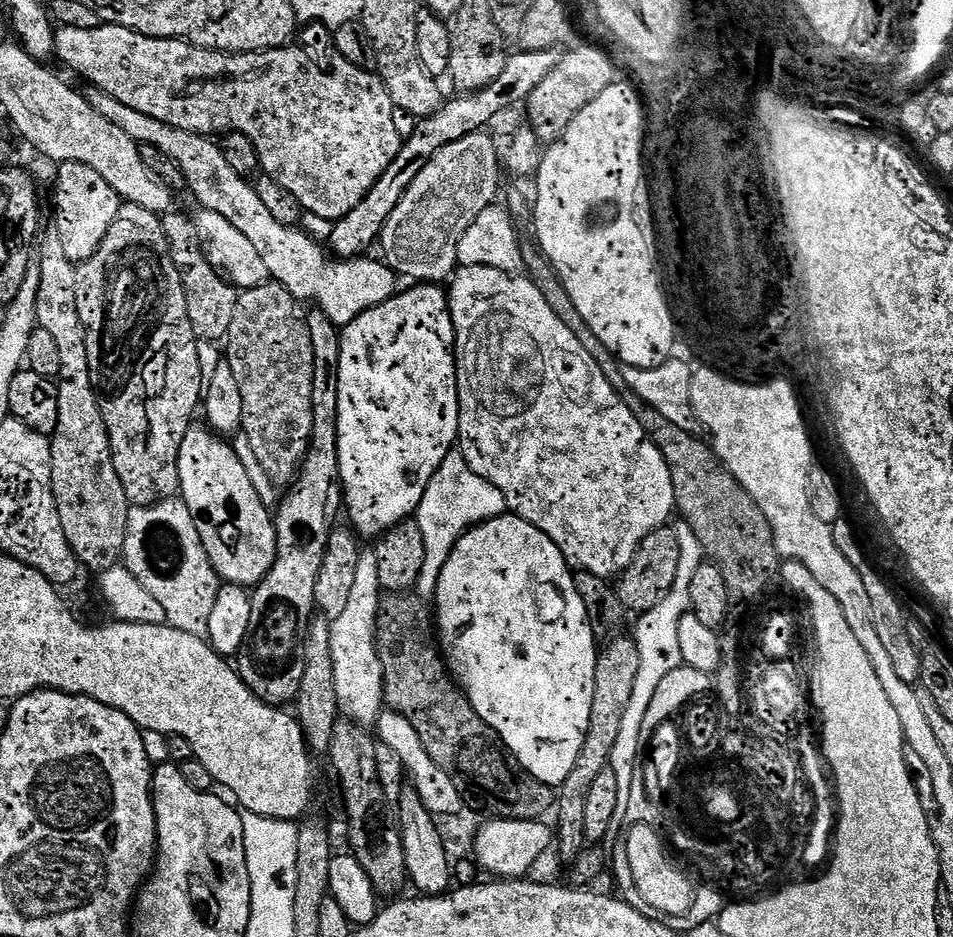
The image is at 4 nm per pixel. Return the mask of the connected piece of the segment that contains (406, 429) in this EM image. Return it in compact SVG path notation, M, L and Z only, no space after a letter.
M432 282L417 283L417 288L412 288L409 292L404 290L397 291L395 296L391 296L386 302L382 302L378 306L374 306L370 310L366 310L361 316L356 316L354 322L343 325L340 334L340 345L342 346L342 358L338 362L338 466L340 467L340 487L342 489L342 508L352 521L351 527L355 529L361 537L372 536L371 538L379 538L388 532L394 526L405 523L409 518L415 517L416 508L422 502L422 494L426 494L426 486L430 486L430 478L434 478L434 474L438 470L438 466L442 466L442 462L448 456L449 452L457 447L458 437L460 434L460 403L458 402L458 374L456 373L456 331L454 330L454 322L452 315L448 309L448 294L443 287L437 286Z

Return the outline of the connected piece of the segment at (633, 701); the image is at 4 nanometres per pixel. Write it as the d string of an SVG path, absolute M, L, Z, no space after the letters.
M683 522L675 525L678 534L678 574L674 577L674 586L654 606L654 610L639 613L634 631L634 639L638 646L638 679L634 681L634 695L630 698L630 706L622 718L622 730L618 738L614 741L614 750L610 754L610 766L618 778L618 810L617 817L623 818L626 814L626 806L630 806L630 786L634 782L634 762L640 753L638 738L642 730L642 721L646 718L646 710L650 706L650 698L654 698L658 691L658 685L662 683L662 678L667 678L674 670L681 670L685 667L682 658L682 645L678 642L678 624L682 618L690 611L690 582L694 579L698 566L706 563L704 548L694 538L694 530Z

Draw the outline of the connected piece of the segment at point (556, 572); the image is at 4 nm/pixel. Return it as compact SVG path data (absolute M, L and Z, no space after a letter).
M511 514L495 516L493 520L486 520L474 528L469 528L454 546L446 566L442 566L434 601L434 624L438 629L438 644L442 649L449 673L460 685L460 691L474 706L478 718L482 718L486 726L490 726L499 734L504 745L511 750L514 758L518 758L518 762L531 776L553 786L566 782L566 778L570 778L570 770L574 770L574 762L578 762L578 754L582 754L582 746L586 742L586 730L590 722L590 706L594 706L594 670L598 655L598 637L588 621L586 606L582 606L573 569L559 546L549 536L542 534L538 526Z

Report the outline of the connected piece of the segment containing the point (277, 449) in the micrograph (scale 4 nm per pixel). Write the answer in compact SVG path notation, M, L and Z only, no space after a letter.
M275 282L245 288L238 295L238 306L234 306L234 322L230 322L227 344L226 363L230 370L234 370L234 378L242 394L242 434L249 440L254 458L258 458L259 465L266 470L272 483L277 489L287 489L304 465L314 424L314 346L310 346L310 326L305 305L295 300L290 290Z

